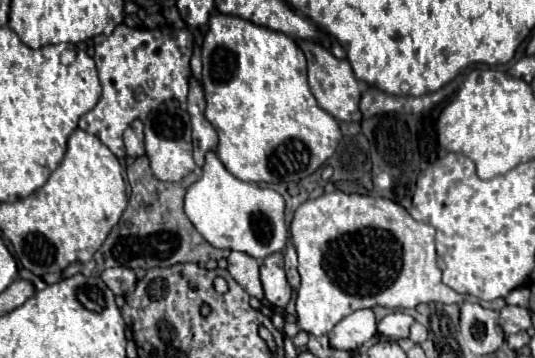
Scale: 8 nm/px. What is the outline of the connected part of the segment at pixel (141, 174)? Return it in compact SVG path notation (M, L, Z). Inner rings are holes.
M139 156L127 168L127 178L131 184L131 202L123 212L119 224L111 230L103 248L97 252L95 262L97 270L111 266L129 266L129 268L155 268L155 266L173 266L181 262L207 262L209 258L221 260L227 258L227 250L213 248L197 230L191 226L183 210L183 198L187 188L193 182L193 174L181 182L161 182L153 176L149 158Z

